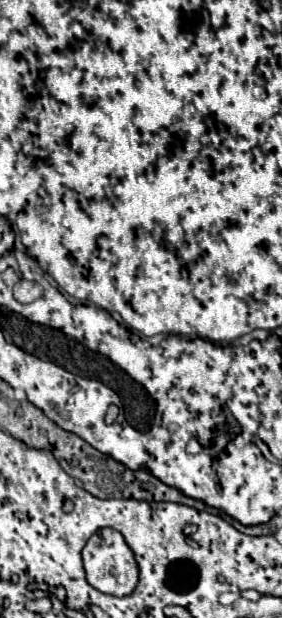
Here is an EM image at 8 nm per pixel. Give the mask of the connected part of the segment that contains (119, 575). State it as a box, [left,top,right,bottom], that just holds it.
[83,529,137,597]

